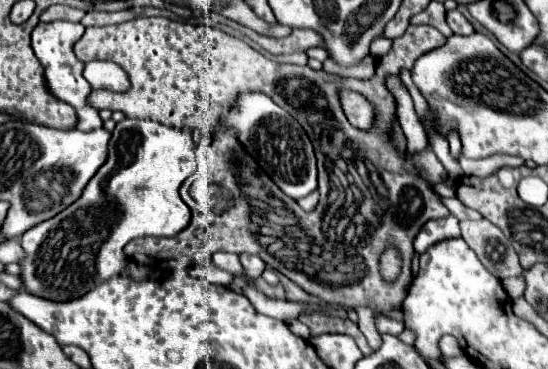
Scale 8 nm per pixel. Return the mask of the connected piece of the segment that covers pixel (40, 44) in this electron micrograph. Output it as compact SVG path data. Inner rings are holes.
M58 20L56 22L40 22L32 30L32 48L36 52L36 58L44 66L44 80L46 80L48 92L54 94L54 98L70 104L76 110L76 116L78 116L78 124L74 126L76 130L90 132L90 130L102 128L102 120L94 108L86 106L86 96L90 94L90 84L82 76L84 62L80 62L74 54L74 44L80 40L82 34L84 34L82 24L58 22Z

